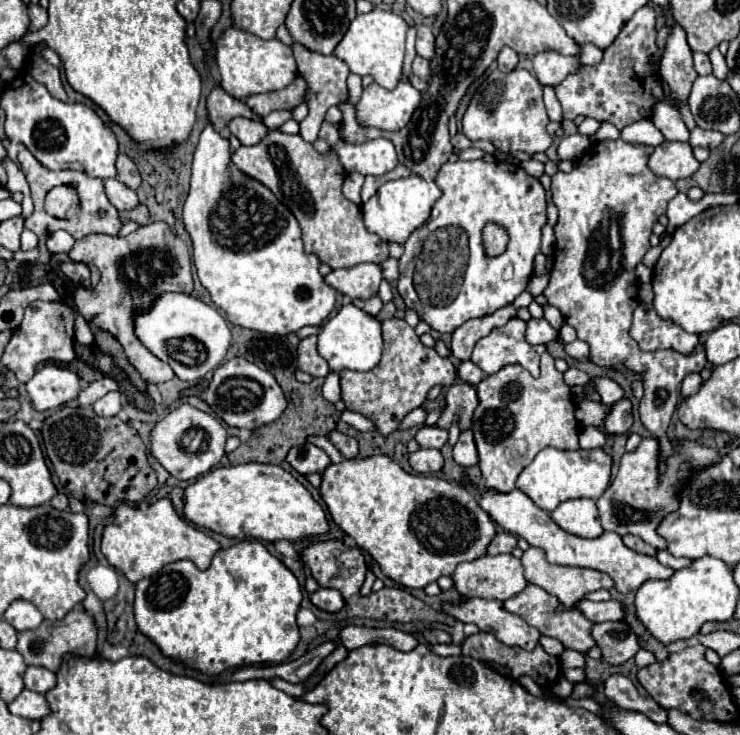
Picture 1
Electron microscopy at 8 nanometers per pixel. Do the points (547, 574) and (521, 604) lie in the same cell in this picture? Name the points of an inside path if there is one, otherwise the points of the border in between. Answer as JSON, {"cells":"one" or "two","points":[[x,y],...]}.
{"cells":"two","points":[[528,584],[536,584],[543,588],[543,590],[546,590],[551,596],[555,596],[560,602],[562,609],[572,609]]}

